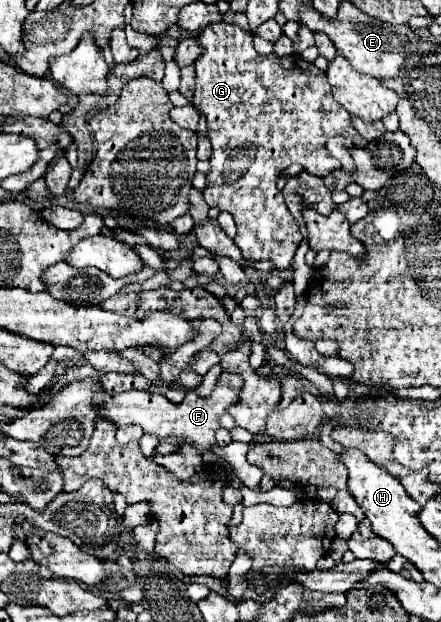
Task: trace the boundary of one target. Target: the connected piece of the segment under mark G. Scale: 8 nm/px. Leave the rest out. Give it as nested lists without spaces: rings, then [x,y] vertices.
[[[210,24],[198,36],[202,54],[196,58],[196,90],[192,106],[206,116],[208,138],[212,142],[212,158],[208,172],[208,186],[204,190],[204,200],[208,206],[226,210],[234,216],[238,234],[234,238],[244,260],[272,260],[274,268],[288,268],[294,252],[302,240],[298,224],[290,214],[280,190],[276,188],[278,174],[290,164],[300,164],[314,176],[326,176],[328,172],[340,168],[340,162],[330,156],[326,142],[332,136],[350,136],[354,146],[366,146],[368,140],[362,138],[354,126],[352,116],[338,106],[332,96],[328,78],[312,62],[306,62],[300,54],[276,56],[274,52],[262,56],[252,46],[252,34],[244,32],[236,24]]]

